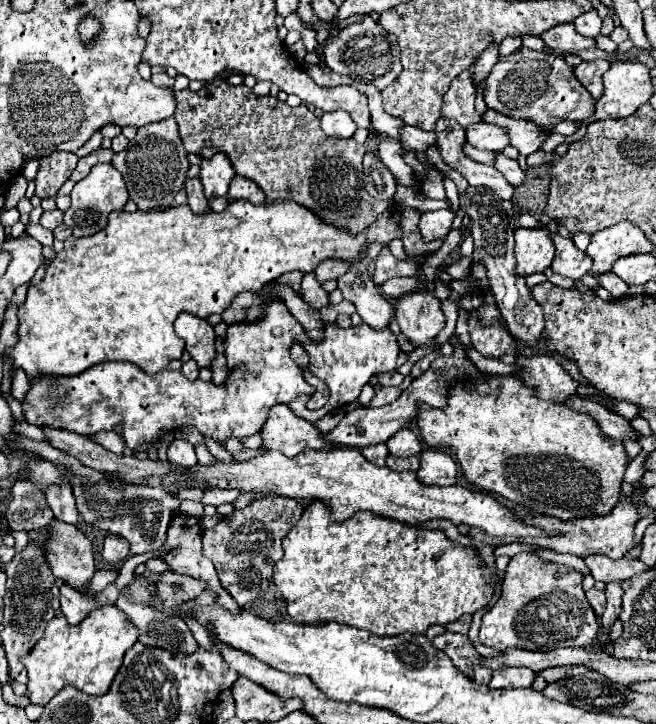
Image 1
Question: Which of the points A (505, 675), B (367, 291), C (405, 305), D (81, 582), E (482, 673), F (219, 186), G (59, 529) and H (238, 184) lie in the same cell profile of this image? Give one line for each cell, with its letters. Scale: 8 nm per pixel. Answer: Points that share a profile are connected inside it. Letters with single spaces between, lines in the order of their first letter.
A
B
C
D G
E
F
H

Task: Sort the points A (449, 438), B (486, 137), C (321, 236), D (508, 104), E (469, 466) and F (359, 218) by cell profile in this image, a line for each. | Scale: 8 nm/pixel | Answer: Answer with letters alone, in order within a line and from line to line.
A E
B
C
D
F

